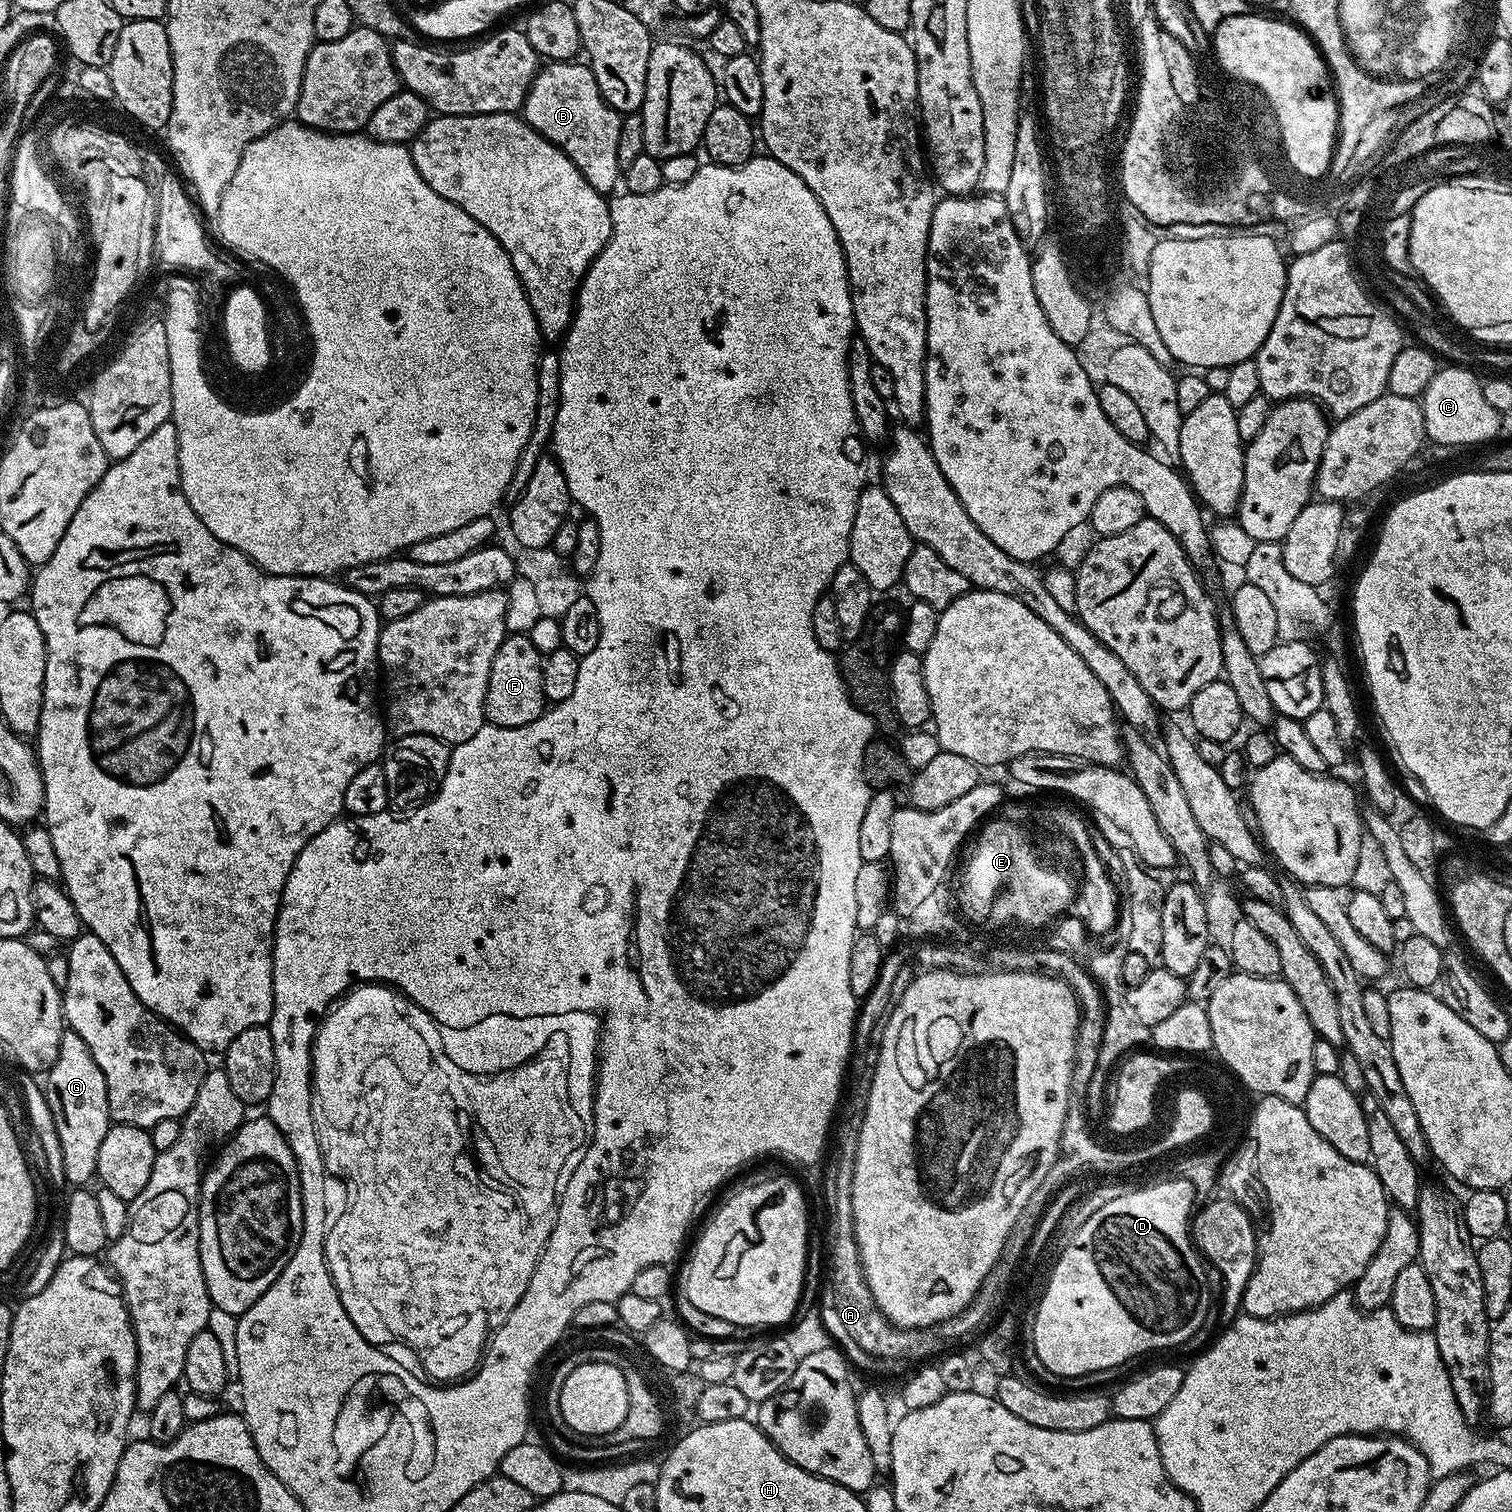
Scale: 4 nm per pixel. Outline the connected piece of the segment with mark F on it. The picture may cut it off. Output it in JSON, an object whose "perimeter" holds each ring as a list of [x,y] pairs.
{"perimeter":[[[509,634],[504,637],[498,654],[490,666],[490,682],[486,686],[484,719],[487,723],[517,728],[537,720],[546,710],[542,690],[542,653],[534,650],[534,642],[526,634]]]}

